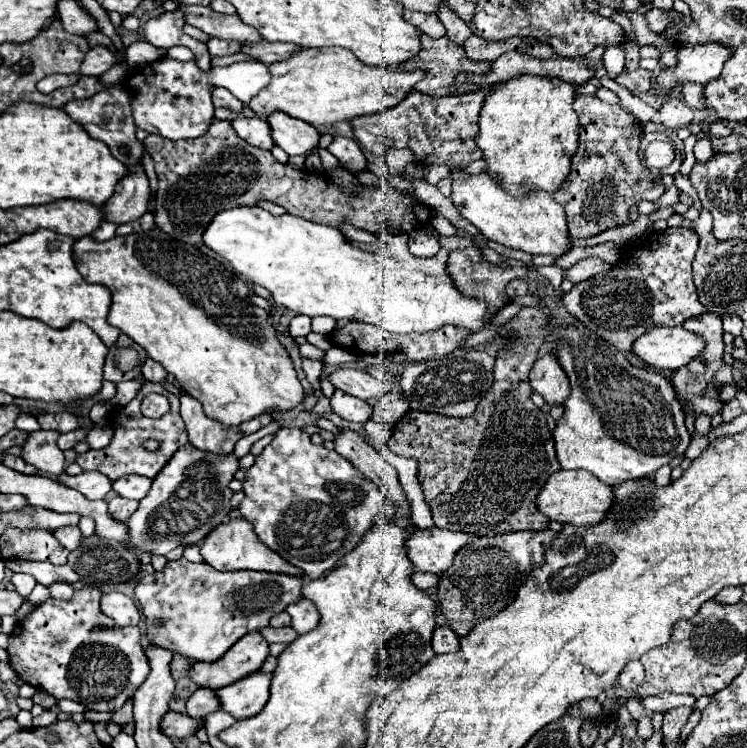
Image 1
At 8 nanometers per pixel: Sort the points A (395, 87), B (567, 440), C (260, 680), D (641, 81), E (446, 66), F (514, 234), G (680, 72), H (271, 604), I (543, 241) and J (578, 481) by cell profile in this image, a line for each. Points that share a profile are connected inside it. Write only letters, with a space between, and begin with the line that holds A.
A
B
C
D
E
F I
G
H
J

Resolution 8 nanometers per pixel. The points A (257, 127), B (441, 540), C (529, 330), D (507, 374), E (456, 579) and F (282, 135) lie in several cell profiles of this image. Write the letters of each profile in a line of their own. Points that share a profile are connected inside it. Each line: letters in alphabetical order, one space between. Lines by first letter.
A
B
C D
E
F

